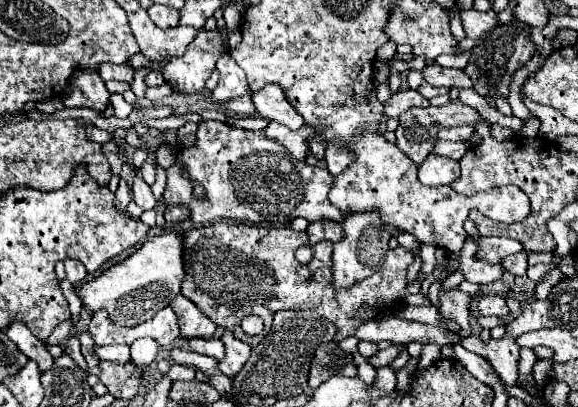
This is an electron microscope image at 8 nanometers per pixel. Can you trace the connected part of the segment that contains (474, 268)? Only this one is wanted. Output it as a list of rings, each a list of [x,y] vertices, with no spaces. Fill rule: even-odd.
[[[466,239],[462,253],[460,253],[460,269],[466,281],[472,283],[492,283],[498,281],[504,273],[502,265],[488,265],[488,263],[476,263],[476,243]]]

